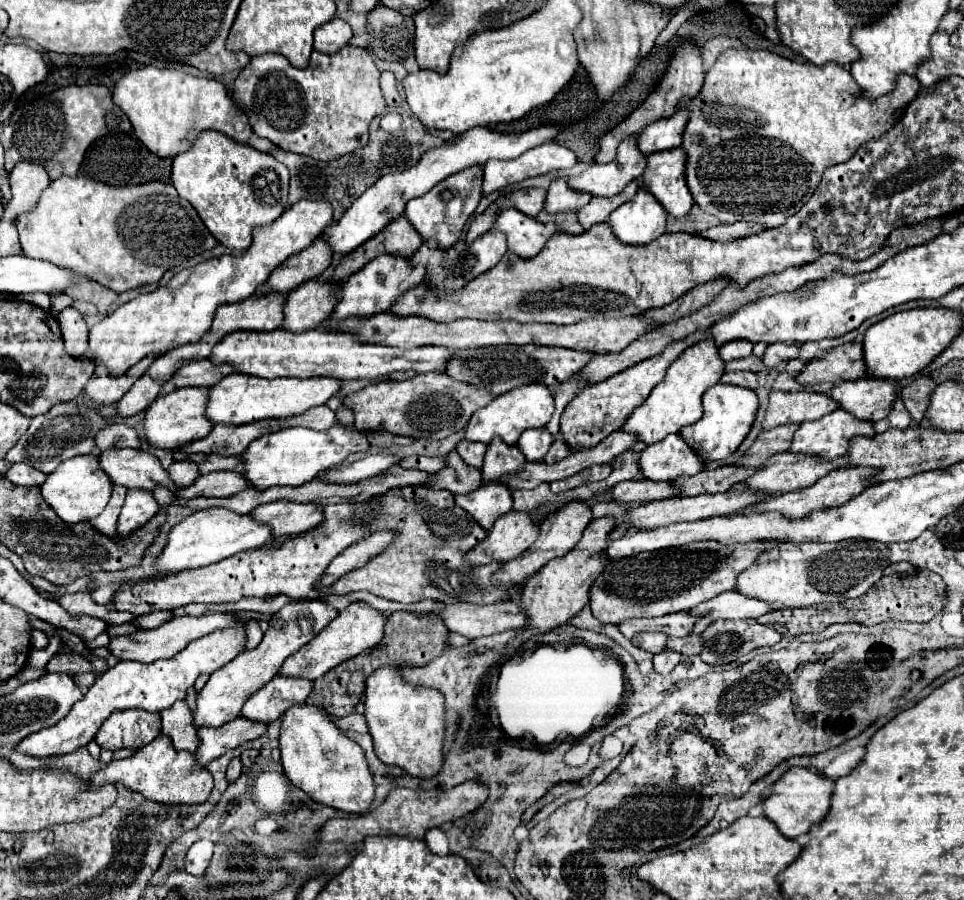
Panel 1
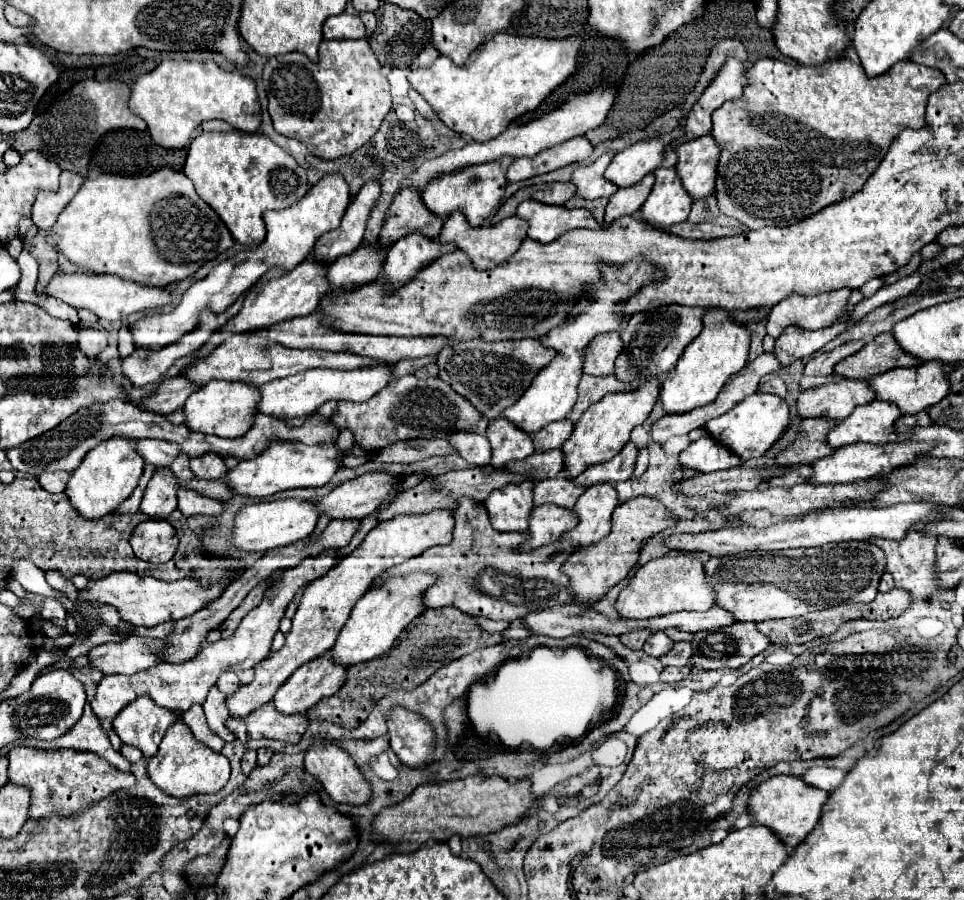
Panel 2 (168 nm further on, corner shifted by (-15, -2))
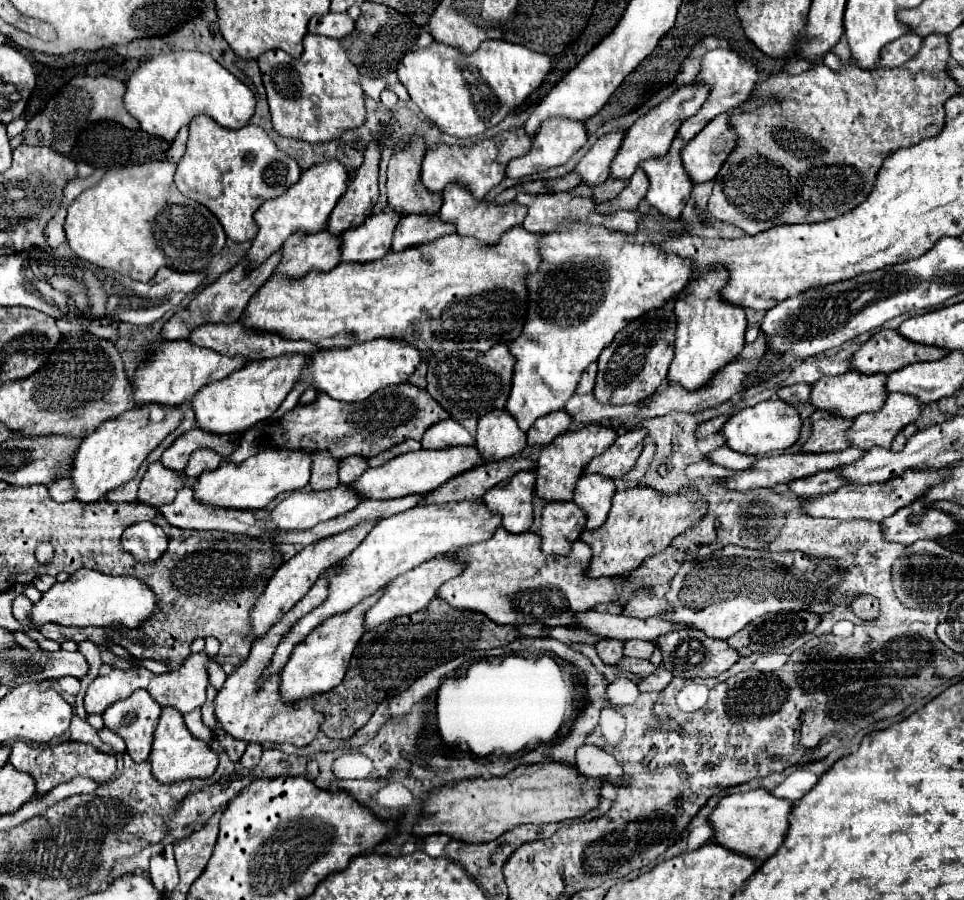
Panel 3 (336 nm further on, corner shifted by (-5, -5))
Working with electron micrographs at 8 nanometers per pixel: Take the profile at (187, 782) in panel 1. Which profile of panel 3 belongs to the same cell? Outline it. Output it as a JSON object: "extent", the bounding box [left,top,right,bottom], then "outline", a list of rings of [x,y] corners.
{"extent":[152,708,218,782],"outline":[[[162,708],[160,724],[154,732],[154,744],[152,744],[152,774],[158,778],[158,782],[182,782],[188,778],[210,778],[218,766],[218,754],[216,750],[190,734],[190,730],[184,724],[184,714],[176,708]]]}

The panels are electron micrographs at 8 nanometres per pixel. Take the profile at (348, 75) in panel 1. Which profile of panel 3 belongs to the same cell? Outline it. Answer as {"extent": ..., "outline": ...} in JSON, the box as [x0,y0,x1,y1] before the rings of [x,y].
{"extent":[258,34,366,144],"outline":[[[306,34],[304,36],[304,52],[298,58],[292,58],[290,54],[282,52],[282,50],[268,50],[258,58],[258,64],[260,64],[262,80],[266,86],[266,94],[268,94],[272,124],[278,134],[314,144],[314,142],[334,140],[338,134],[342,134],[350,128],[356,128],[364,122],[364,116],[366,116],[364,90],[356,80],[358,70],[352,66],[352,62],[348,60],[348,56],[342,50],[338,40]]]}

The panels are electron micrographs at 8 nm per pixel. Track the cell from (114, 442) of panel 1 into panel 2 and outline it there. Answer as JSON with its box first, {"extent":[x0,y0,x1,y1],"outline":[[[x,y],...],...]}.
{"extent":[136,439,180,467],"outline":[[[136,439],[136,451],[146,463],[152,463],[156,467],[170,467],[174,457],[180,453],[180,447],[176,443],[158,439]]]}

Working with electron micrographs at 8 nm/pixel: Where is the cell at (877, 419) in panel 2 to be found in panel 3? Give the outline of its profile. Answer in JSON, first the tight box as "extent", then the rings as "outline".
{"extent":[848,392,926,450],"outline":[[[902,392],[888,394],[886,404],[878,412],[860,414],[852,428],[848,430],[850,444],[870,450],[874,446],[890,448],[894,436],[908,424],[914,424],[920,416],[926,404],[918,402],[918,398]]]}

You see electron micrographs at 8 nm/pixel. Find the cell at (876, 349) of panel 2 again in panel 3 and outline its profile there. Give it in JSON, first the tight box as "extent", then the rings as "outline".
{"extent":[852,328,948,374],"outline":[[[882,328],[854,354],[852,368],[866,374],[876,374],[876,372],[890,374],[908,364],[940,360],[946,354],[948,350],[944,348],[914,344],[912,340],[904,338],[900,332]]]}

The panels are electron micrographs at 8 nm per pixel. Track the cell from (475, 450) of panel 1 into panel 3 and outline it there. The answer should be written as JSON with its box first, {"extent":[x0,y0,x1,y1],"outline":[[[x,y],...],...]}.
{"extent":[420,418,474,450],"outline":[[[452,418],[440,420],[434,426],[426,430],[426,434],[420,440],[422,448],[430,450],[442,450],[448,446],[470,446],[474,444],[474,438]]]}

